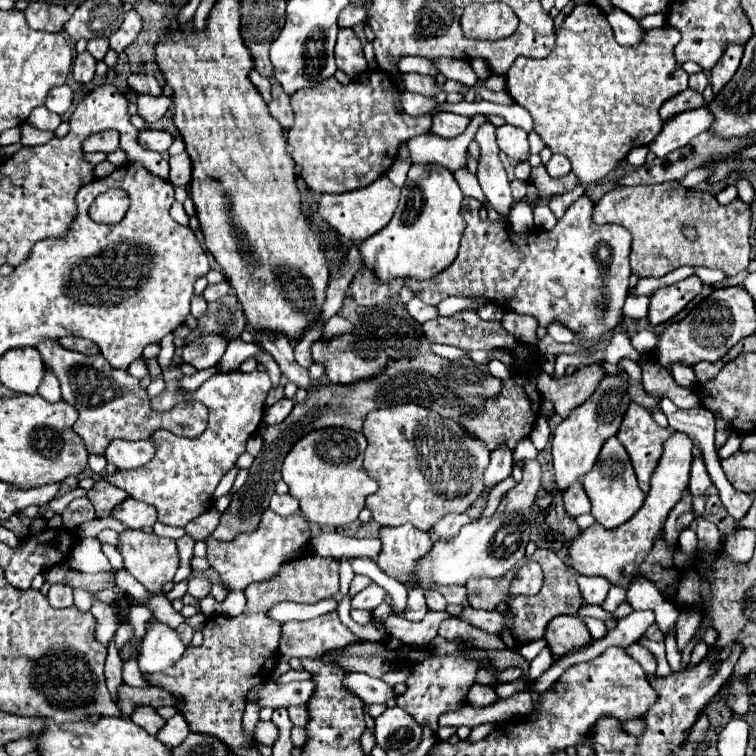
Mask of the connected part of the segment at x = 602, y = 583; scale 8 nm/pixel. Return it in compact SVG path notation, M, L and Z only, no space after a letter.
M578 576L578 586L586 604L602 604L610 590L610 582L600 576L594 576L594 578Z

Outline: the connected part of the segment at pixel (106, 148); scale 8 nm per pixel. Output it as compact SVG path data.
M104 130L94 136L90 136L84 142L84 152L104 152L110 154L118 148L118 132L116 130Z

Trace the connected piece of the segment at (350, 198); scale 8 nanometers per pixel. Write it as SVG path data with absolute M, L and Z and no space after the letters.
M380 176L376 182L372 182L366 188L360 188L356 192L346 194L322 194L318 202L318 214L328 222L332 230L336 230L344 240L362 242L370 238L372 234L380 232L394 216L394 210L400 200L400 188L396 188L388 176Z

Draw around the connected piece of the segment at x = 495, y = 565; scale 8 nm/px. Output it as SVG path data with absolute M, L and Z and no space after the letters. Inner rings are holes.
M526 460L524 466L524 480L514 486L510 492L504 494L498 510L494 516L486 520L476 520L466 524L456 538L450 542L436 542L432 552L424 556L418 562L418 582L410 586L422 586L422 588L432 588L434 584L442 586L464 586L468 578L472 576L488 576L488 578L500 578L508 570L512 570L522 558L524 558L524 548L530 540L530 520L532 520L532 504L536 500L536 494L542 484L542 468L540 462Z

